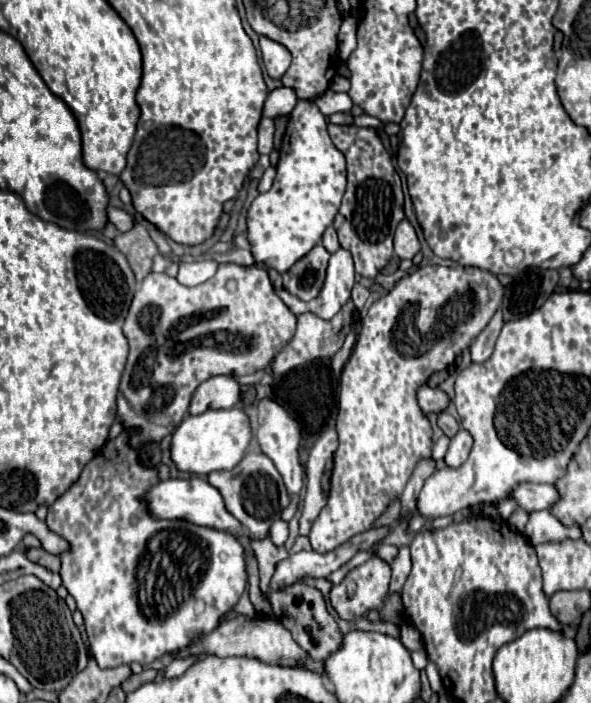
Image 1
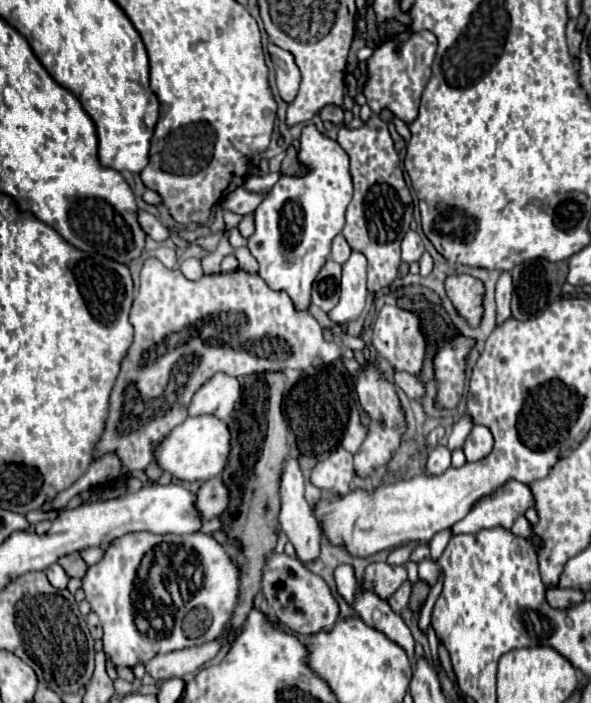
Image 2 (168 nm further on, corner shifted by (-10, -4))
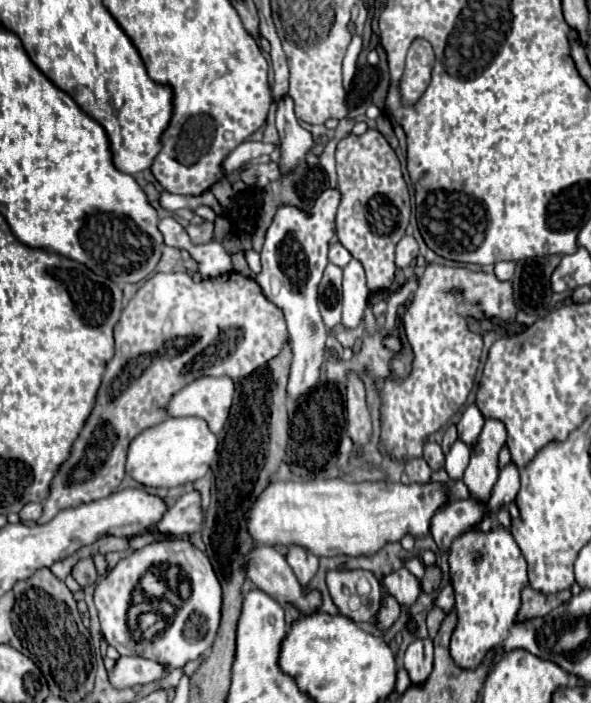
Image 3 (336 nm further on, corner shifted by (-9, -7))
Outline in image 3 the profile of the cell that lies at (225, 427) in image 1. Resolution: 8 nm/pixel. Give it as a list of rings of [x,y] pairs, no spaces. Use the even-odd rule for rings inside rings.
[[[171,417],[137,435],[127,453],[125,471],[145,487],[177,487],[201,479],[217,455],[217,435],[209,431],[205,419]]]

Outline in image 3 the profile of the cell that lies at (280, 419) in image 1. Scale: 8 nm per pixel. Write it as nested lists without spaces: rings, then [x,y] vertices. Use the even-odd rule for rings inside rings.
[[[289,547],[287,563],[291,565],[297,579],[303,585],[311,581],[311,577],[317,573],[317,567],[319,567],[319,559],[311,551],[305,551],[305,547]]]

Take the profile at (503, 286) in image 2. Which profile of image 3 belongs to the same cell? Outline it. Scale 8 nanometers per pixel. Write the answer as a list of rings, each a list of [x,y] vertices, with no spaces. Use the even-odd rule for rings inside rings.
[[[501,261],[501,263],[495,265],[495,275],[497,275],[497,279],[501,279],[501,281],[509,281],[511,275],[513,275],[513,269],[515,269],[515,263],[511,263],[511,261]]]

